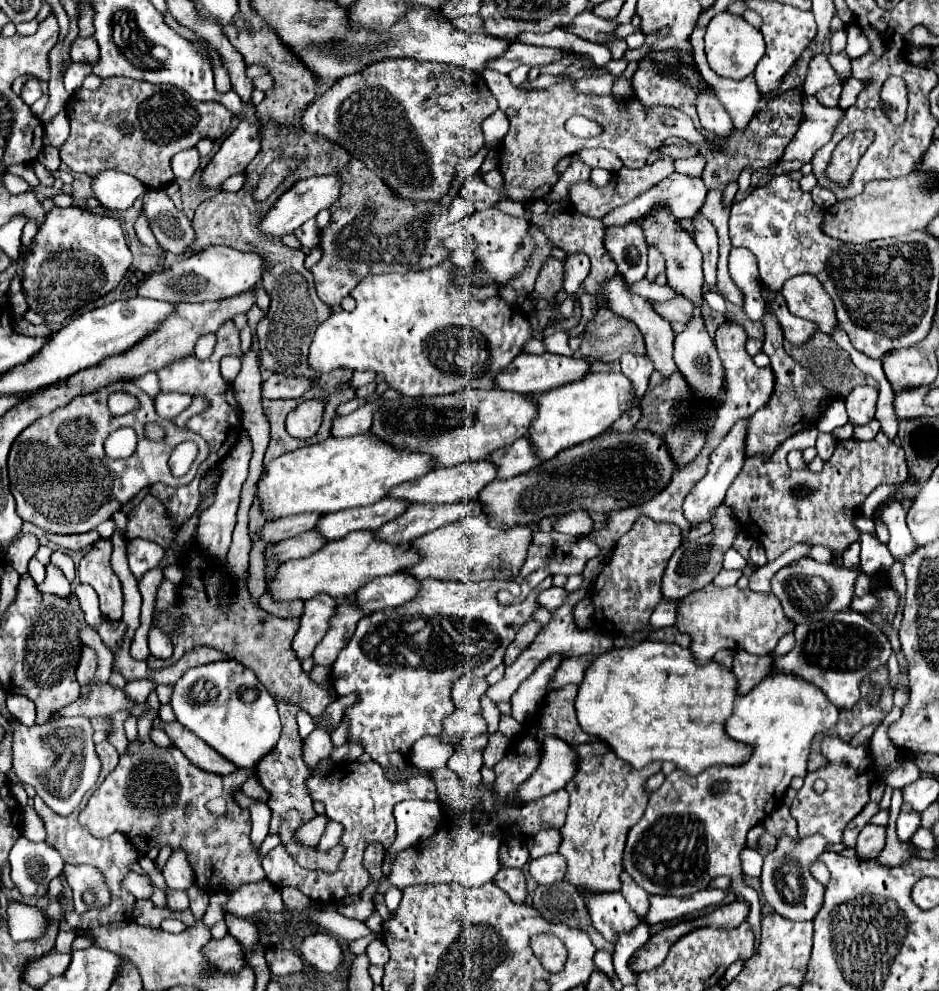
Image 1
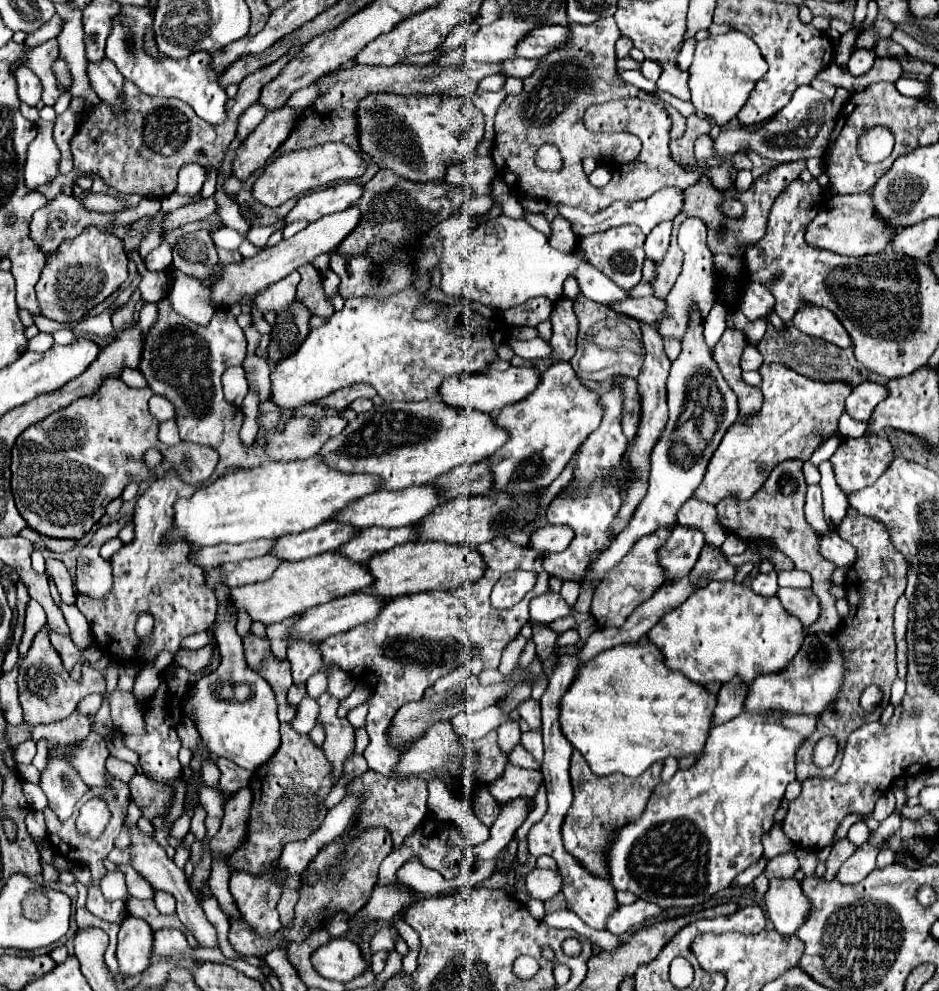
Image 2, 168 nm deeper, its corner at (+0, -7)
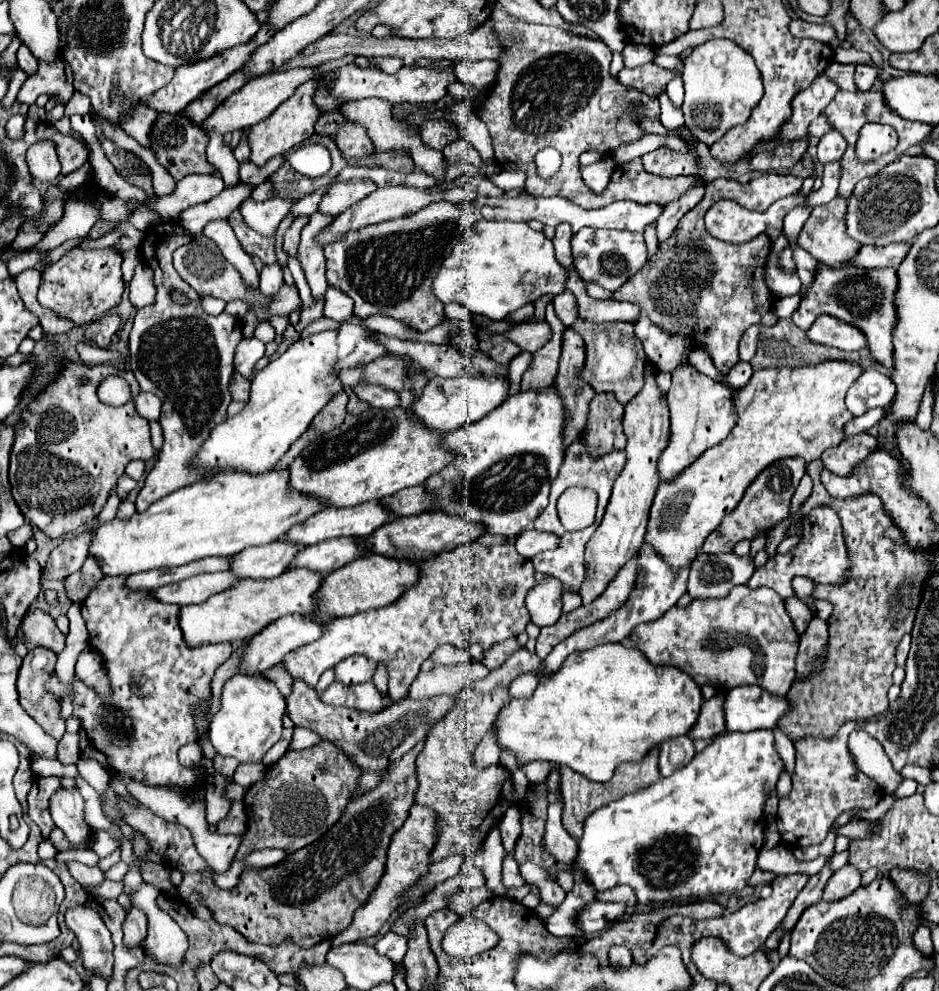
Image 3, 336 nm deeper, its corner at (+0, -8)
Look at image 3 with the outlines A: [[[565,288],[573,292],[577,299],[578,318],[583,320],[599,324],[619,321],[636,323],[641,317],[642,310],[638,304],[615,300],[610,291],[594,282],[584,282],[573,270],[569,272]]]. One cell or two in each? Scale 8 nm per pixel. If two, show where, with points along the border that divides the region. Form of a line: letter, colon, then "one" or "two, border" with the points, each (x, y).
A: two, border (586, 282), (584, 289), (592, 297), (596, 299), (610, 297)

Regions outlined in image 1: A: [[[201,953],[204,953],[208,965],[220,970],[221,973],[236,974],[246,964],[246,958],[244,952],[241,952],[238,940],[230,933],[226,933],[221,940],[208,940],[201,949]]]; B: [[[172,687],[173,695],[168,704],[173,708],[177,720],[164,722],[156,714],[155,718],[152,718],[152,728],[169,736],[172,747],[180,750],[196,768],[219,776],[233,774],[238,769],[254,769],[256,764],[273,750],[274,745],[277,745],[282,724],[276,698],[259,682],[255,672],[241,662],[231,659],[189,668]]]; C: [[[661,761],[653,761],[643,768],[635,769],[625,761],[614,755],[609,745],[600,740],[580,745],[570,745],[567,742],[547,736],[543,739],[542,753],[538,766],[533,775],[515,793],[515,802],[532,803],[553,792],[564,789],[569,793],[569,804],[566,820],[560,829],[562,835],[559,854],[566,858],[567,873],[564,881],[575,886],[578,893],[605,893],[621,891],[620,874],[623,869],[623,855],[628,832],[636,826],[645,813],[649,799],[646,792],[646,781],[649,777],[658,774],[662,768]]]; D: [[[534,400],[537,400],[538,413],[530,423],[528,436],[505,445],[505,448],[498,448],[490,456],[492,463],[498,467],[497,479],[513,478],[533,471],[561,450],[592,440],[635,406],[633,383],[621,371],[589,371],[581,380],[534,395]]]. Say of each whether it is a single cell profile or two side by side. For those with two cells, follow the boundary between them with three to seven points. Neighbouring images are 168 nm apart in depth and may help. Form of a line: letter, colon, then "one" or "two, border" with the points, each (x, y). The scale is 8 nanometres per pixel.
A: one
B: two, border (176, 721), (187, 727), (228, 759), (237, 769)
C: two, border (572, 745), (571, 747), (577, 754), (577, 766), (573, 777), (564, 786), (564, 789)
D: two, border (528, 436), (532, 449), (542, 461)

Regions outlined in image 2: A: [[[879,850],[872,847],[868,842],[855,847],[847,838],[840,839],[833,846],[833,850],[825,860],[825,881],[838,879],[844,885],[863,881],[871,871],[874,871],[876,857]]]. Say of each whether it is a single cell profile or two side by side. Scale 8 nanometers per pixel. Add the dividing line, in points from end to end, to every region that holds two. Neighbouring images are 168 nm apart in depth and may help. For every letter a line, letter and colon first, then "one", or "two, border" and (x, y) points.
A: two, border (857, 848), (840, 865), (836, 871), (836, 877)

